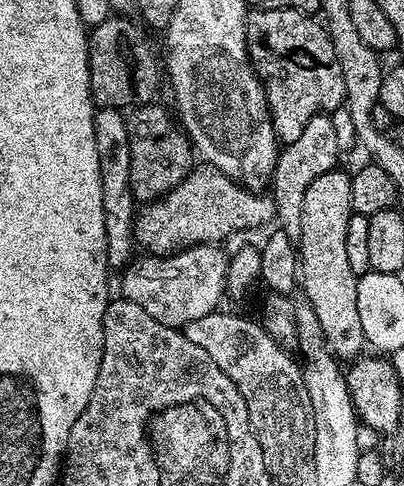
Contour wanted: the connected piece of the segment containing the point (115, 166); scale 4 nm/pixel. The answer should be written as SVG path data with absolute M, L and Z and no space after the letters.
M104 106L99 109L94 118L94 146L98 146L98 170L102 174L102 206L106 222L106 246L108 247L108 263L113 269L120 270L129 263L130 254L134 252L132 239L132 222L138 211L137 201L130 188L130 138L128 137L128 122L125 113L116 106Z

